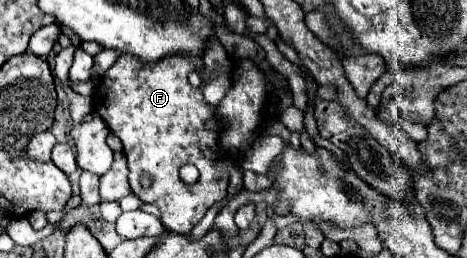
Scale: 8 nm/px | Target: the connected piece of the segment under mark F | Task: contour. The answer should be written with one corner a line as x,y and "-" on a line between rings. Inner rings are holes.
124,53
104,73
94,93
94,111
124,145
132,193
144,203
154,203
162,213
162,223
182,235
190,233
206,211
228,195
228,173
216,167
226,159
220,147
222,119
216,107
206,103
202,89
194,89
188,83
190,71
194,71
194,65
186,57
166,57
166,61
142,65
142,61
134,61
134,57
-
186,163
196,165
200,171
196,185
186,185
180,179
178,171
-
144,175
150,177
148,187
140,181

